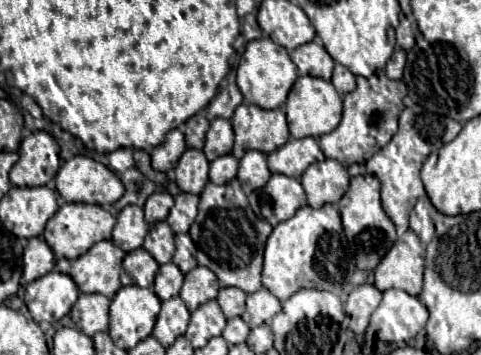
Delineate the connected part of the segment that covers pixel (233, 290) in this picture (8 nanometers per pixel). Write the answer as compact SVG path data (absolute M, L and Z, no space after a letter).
M224 287L224 289L220 289L216 301L228 319L240 317L246 307L246 293L238 287Z

